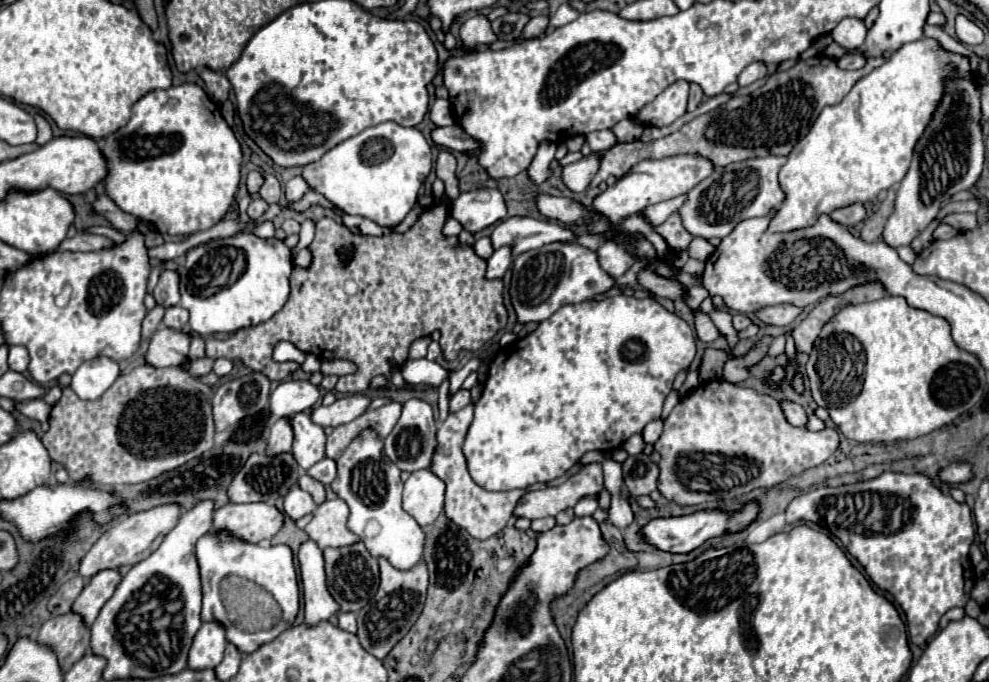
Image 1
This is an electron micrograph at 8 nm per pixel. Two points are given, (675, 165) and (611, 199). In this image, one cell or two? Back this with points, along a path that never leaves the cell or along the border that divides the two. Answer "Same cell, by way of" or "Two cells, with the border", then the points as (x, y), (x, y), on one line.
Same cell, by way of (627, 193)

